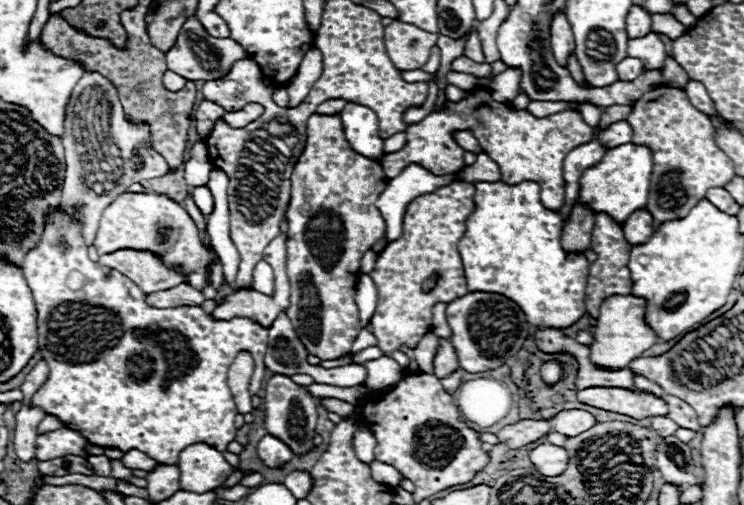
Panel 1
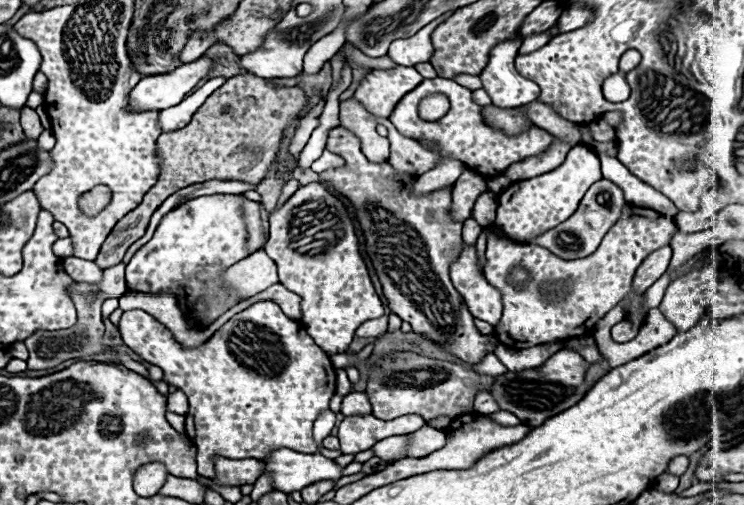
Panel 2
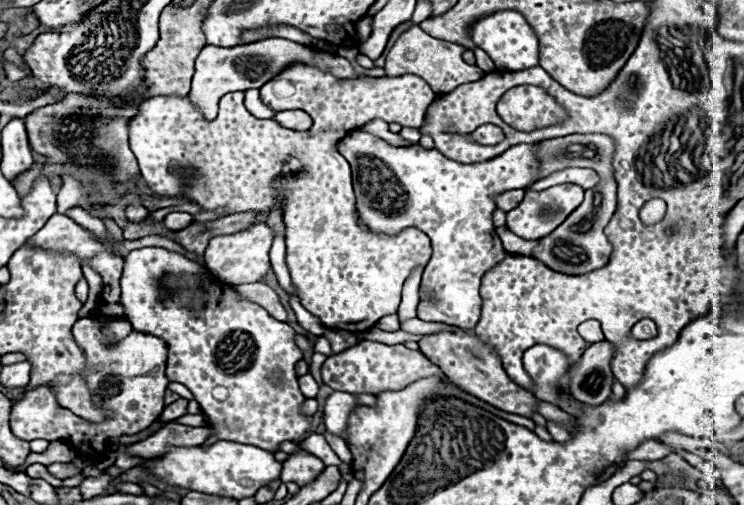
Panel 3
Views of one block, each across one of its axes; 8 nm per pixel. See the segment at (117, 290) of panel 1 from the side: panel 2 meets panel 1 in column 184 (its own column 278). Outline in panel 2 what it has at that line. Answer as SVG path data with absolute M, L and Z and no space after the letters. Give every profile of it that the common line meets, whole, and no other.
M256 302L244 312L232 316L210 340L196 348L184 348L172 332L156 318L142 310L128 310L120 318L120 332L126 346L142 360L162 368L164 382L176 386L188 396L190 410L186 414L186 434L198 446L198 474L204 478L214 476L214 456L244 460L262 460L274 448L290 448L304 454L314 454L318 444L312 436L312 424L336 392L336 370L328 354L316 348L314 340L306 334L304 324L290 320L274 302Z

